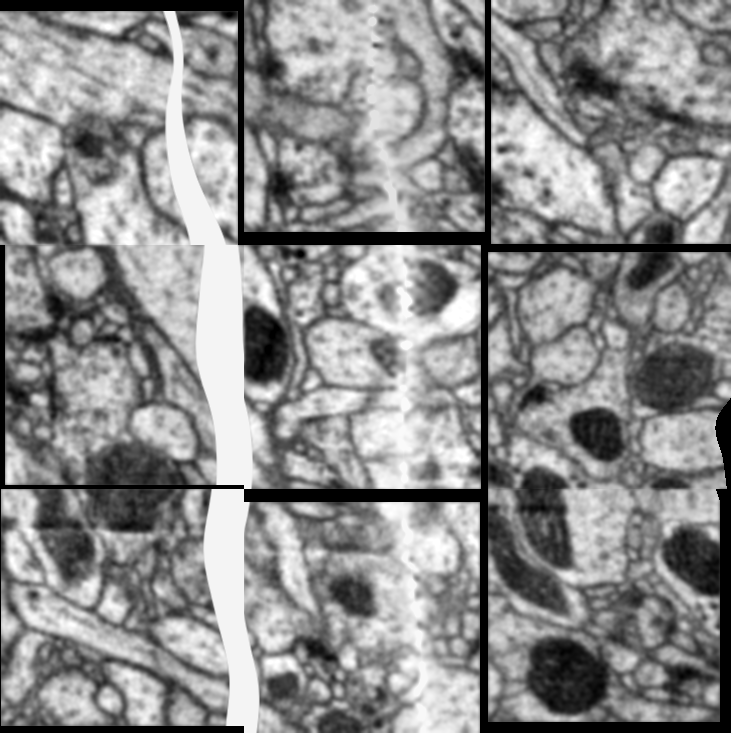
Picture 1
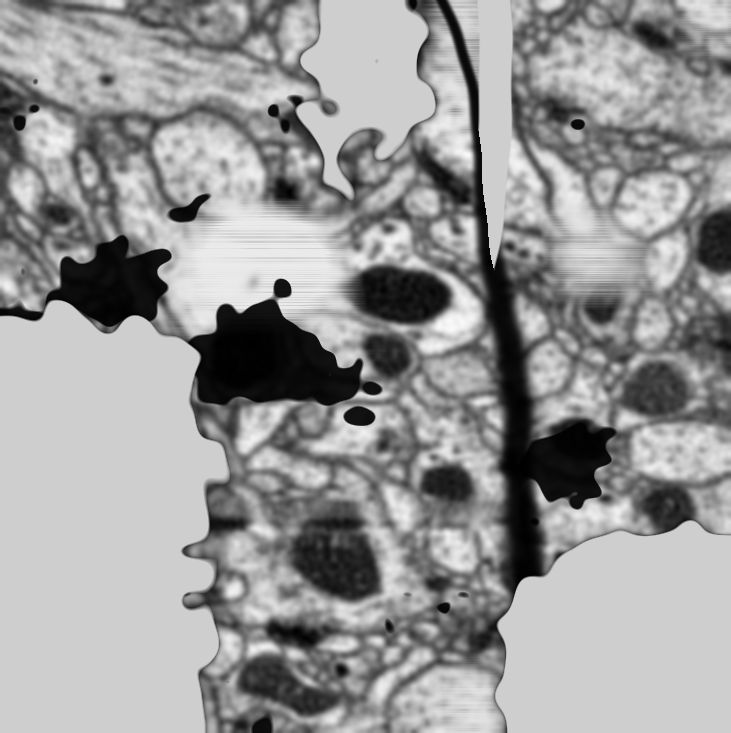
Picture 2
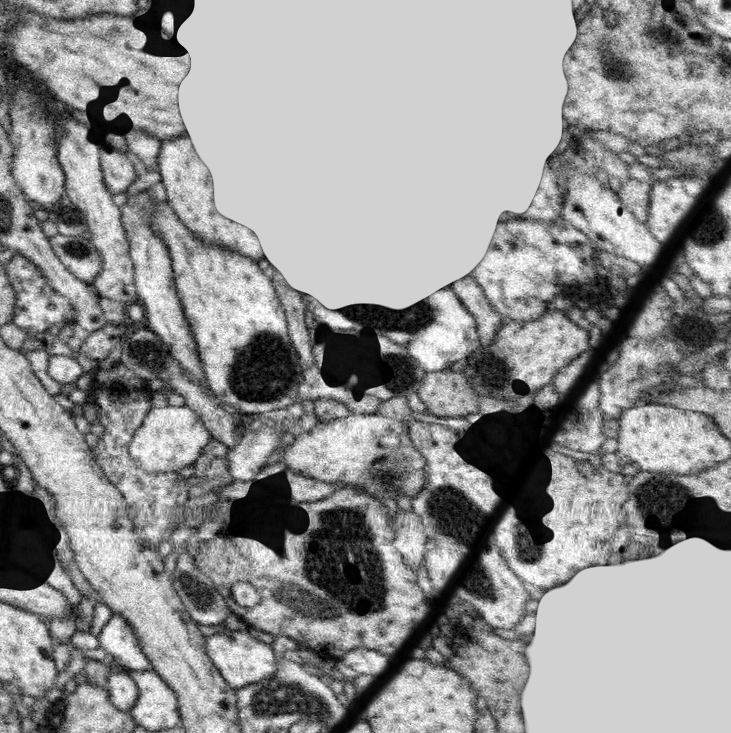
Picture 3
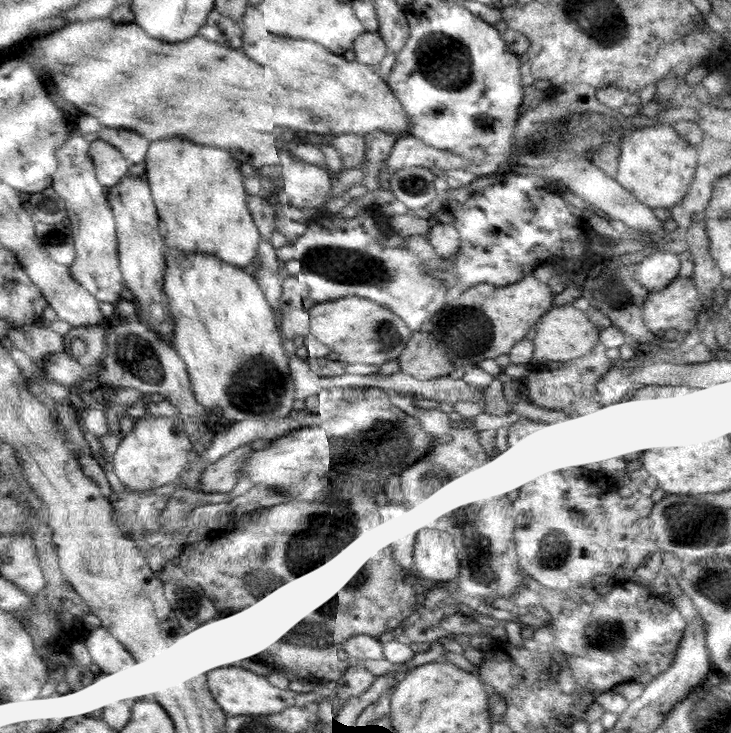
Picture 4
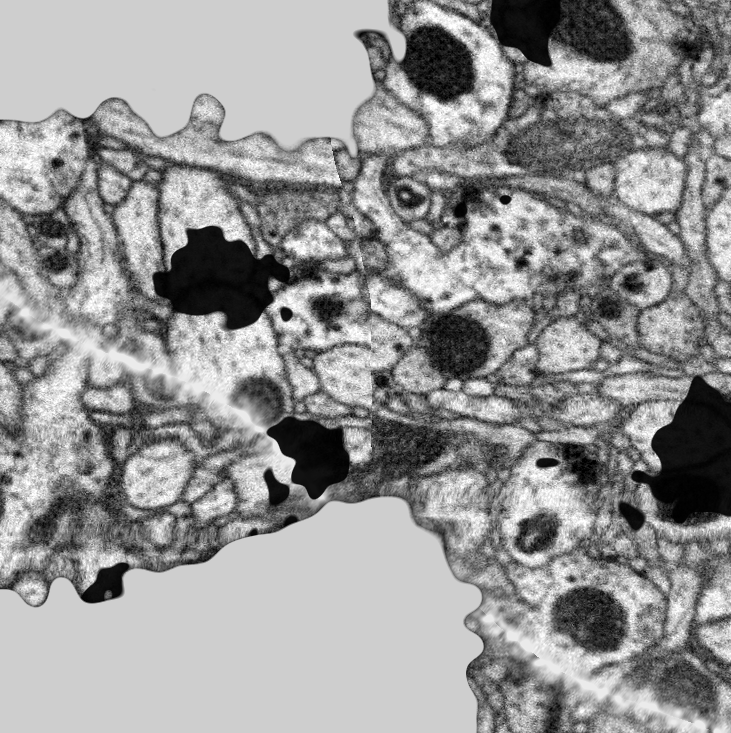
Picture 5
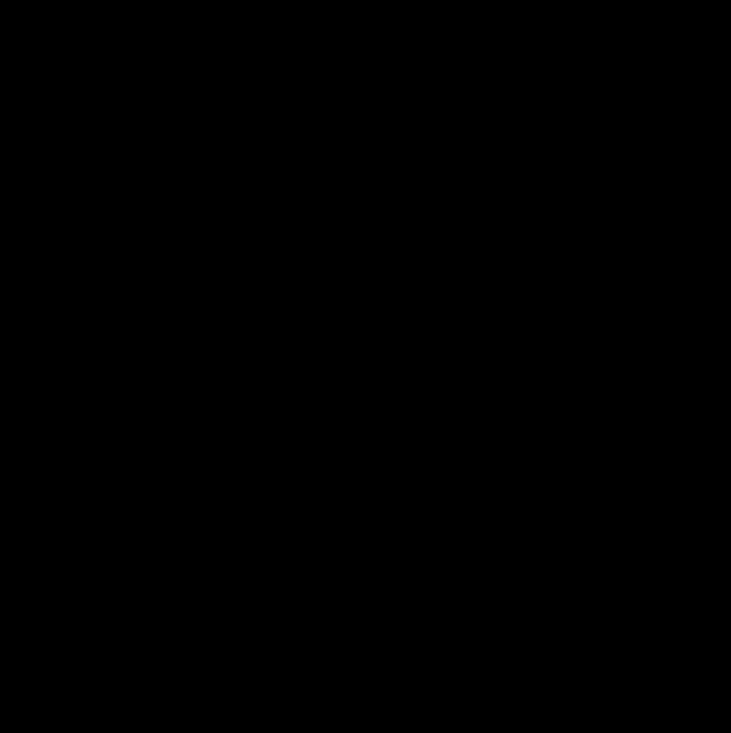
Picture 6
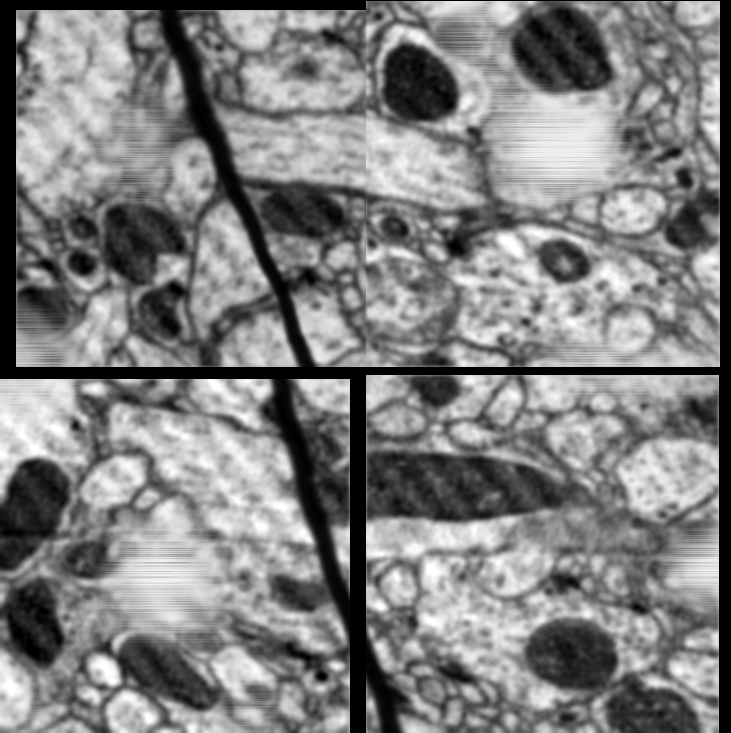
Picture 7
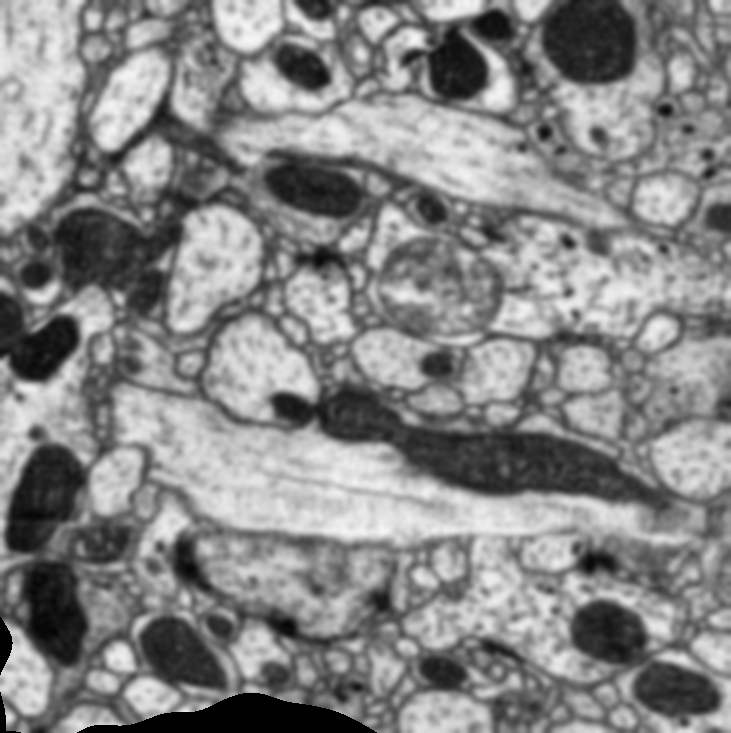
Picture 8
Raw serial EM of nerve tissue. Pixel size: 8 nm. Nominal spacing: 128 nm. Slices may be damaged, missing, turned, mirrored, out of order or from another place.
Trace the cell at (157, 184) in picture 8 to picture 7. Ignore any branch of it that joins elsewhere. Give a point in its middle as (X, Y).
(195, 162)

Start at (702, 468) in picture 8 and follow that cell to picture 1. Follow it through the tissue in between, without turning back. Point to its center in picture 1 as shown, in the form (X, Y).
(687, 442)

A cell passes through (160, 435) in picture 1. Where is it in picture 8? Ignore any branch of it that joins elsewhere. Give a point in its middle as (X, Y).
(111, 481)

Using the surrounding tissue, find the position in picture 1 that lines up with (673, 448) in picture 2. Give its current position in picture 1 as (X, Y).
(679, 440)

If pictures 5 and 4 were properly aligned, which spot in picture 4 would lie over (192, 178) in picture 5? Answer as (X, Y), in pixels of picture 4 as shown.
(188, 160)

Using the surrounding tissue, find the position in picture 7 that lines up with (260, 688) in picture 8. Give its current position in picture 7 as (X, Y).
(243, 706)

